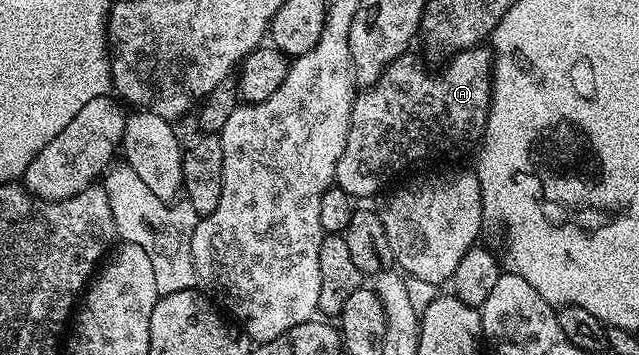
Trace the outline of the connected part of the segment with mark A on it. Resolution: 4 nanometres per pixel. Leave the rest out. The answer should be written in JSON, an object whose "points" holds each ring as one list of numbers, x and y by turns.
{"points":[[476,47,473,49,461,49,458,53,450,58,451,61,444,67,440,73,430,73,423,66,423,61,419,57,414,57,414,52,408,51,402,53,393,63,389,63,389,67,383,69,383,74,377,79,377,83,366,86,356,96,351,103,351,122,349,123,349,135,345,139,345,151,341,151,341,159,337,159,335,164,334,184,338,188,344,189,352,199,360,199,359,197,371,197,374,193,379,193,391,180,394,179,395,173,399,173,402,169,407,169,410,165,415,165,418,161,426,159,430,153,447,153,456,145,457,148,463,149,466,145,474,146,476,142,482,138,483,128,487,126,487,116,491,110,491,71,493,68,493,53,490,48]]}

